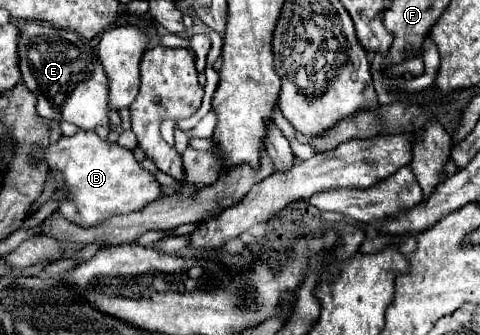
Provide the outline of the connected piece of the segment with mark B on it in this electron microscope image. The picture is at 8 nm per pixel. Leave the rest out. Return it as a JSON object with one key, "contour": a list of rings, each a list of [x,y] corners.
{"contour":[[[79,131],[73,137],[61,137],[55,145],[45,149],[35,147],[33,159],[45,159],[49,169],[59,169],[65,175],[67,199],[63,199],[63,189],[55,193],[55,197],[61,197],[59,213],[81,227],[93,227],[111,215],[141,211],[161,197],[161,185],[155,175],[137,163],[129,149],[103,141],[95,131]]]}

